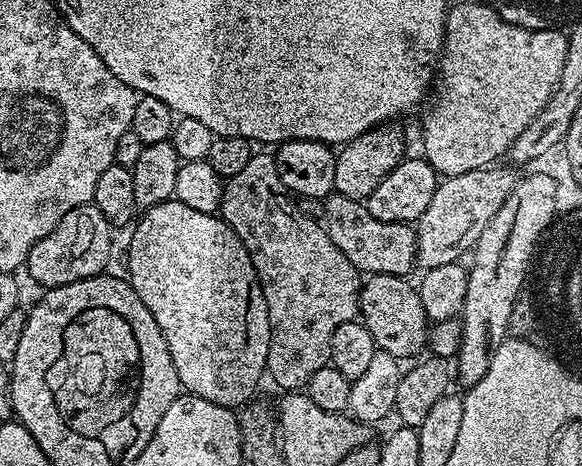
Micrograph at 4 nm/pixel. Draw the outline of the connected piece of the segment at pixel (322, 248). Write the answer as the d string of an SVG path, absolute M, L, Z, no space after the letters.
M253 153L242 170L227 176L219 214L230 225L230 229L234 229L250 253L256 280L260 282L266 297L266 309L270 317L267 378L272 378L281 387L281 392L299 392L307 388L310 377L314 377L318 369L329 366L332 358L330 341L334 337L334 329L357 318L360 310L361 272L356 271L350 261L346 261L346 253L342 253L342 249L330 241L325 228L317 220L303 216L298 211L293 196L278 177L278 165L271 154Z

